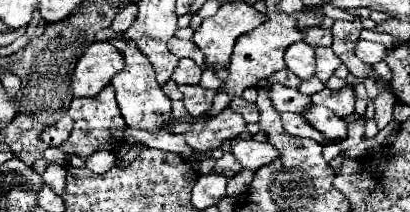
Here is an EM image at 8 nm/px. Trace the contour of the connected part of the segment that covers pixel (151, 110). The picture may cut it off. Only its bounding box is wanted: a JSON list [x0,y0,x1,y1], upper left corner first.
[111,39,171,133]

